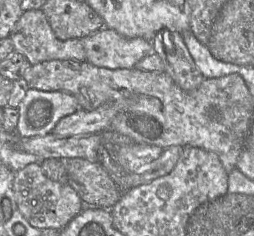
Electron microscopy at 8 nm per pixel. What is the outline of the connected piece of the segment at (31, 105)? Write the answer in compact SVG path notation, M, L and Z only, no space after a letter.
M29 88L18 106L16 133L20 137L45 136L57 122L79 109L77 99L66 92Z

